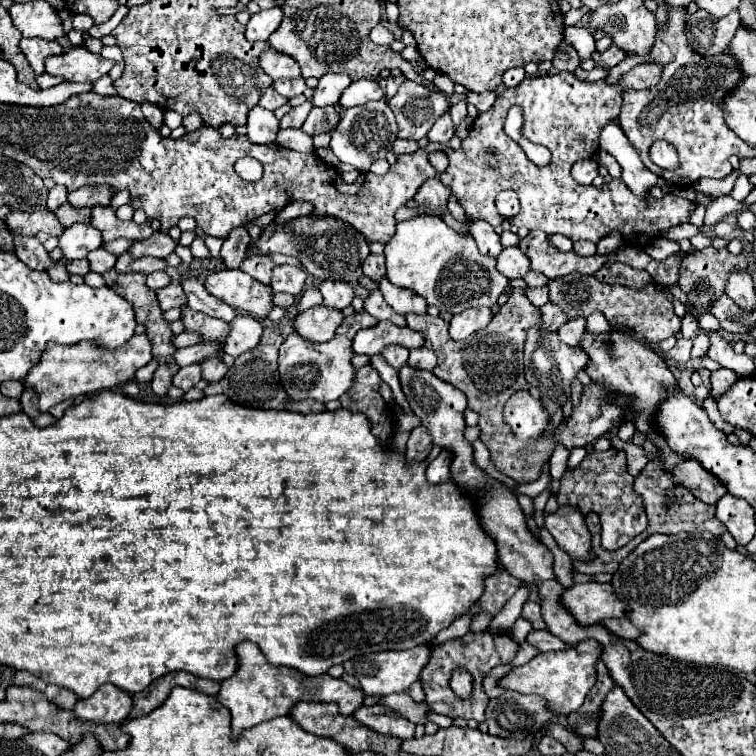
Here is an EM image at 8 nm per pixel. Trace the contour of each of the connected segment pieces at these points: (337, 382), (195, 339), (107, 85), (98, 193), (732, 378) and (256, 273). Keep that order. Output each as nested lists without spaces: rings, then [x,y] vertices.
[[[291,333],[279,347],[279,377],[287,397],[291,401],[315,399],[321,403],[339,399],[345,391],[349,391],[355,377],[351,357],[351,341],[345,337],[335,337],[327,343],[309,343],[297,333]]]
[[[181,333],[181,335],[175,335],[173,337],[173,347],[175,349],[181,349],[181,347],[187,347],[187,345],[195,345],[195,343],[201,343],[201,337],[197,333]]]
[[[104,75],[96,82],[94,82],[92,91],[95,91],[95,93],[99,93],[100,95],[116,94],[115,87],[113,86],[113,81],[109,77],[109,75]]]
[[[81,187],[73,193],[69,193],[67,201],[73,203],[73,207],[95,207],[95,205],[109,205],[113,197],[113,191],[109,187]]]
[[[722,367],[718,371],[712,372],[710,377],[711,397],[715,398],[719,395],[722,395],[737,380],[738,377],[736,373],[727,368]]]
[[[255,255],[255,257],[247,257],[241,265],[241,271],[245,271],[247,275],[251,275],[255,281],[269,285],[271,283],[271,271],[273,271],[273,261],[265,255]]]

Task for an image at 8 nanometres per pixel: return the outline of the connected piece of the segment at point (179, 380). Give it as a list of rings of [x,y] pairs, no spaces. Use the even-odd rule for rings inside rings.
[[[197,363],[193,365],[187,365],[187,367],[181,367],[175,377],[173,377],[173,385],[183,389],[183,391],[189,391],[195,387],[195,383],[201,379],[201,367]],[[195,365],[195,367],[193,367]]]

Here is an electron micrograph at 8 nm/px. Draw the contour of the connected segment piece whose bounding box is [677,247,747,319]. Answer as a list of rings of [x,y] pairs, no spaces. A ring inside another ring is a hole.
[[[707,247],[701,249],[693,255],[687,255],[681,261],[681,271],[679,271],[679,287],[687,295],[687,305],[691,307],[691,315],[699,319],[701,315],[709,313],[709,303],[713,299],[719,299],[725,293],[725,283],[733,271],[745,271],[747,269],[747,259],[745,255],[731,255],[727,249],[715,249]]]

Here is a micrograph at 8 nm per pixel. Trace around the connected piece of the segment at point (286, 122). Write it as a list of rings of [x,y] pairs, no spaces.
[[[307,101],[307,103],[299,105],[299,107],[293,107],[293,109],[281,119],[281,127],[283,127],[283,129],[285,129],[285,127],[301,127],[303,121],[307,119],[311,107],[313,107],[311,101]]]

